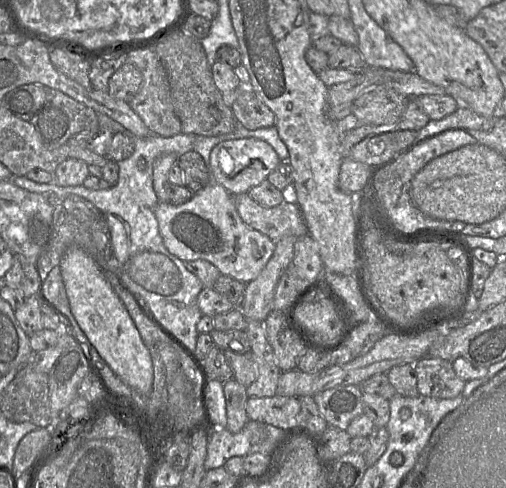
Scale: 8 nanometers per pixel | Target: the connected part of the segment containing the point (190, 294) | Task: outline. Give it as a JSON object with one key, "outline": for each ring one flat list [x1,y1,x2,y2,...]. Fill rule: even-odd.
{"outline":[[150,131,150,134,146,137,134,137,134,151,131,156,117,162,119,176,115,185,104,190,92,190,83,185,67,186,62,187,62,189,48,191,47,193,55,193,58,196,78,195,93,203,103,213,110,231,113,252,118,262,121,286,128,293,133,294,141,300,152,316,165,329,174,334,198,361,203,363,203,360,198,359,195,354,198,336,196,326,202,317,202,313,197,305,197,298,203,289,203,285,198,277,186,268,185,262,171,254,163,243,155,215,155,210,159,202,153,188,152,177,153,163,157,157,168,153,173,153,179,157,188,151,194,150,193,147,196,136,195,134,184,134,180,132,171,137,163,137],[140,158,144,158,146,161,143,170,137,166,137,161]]}

